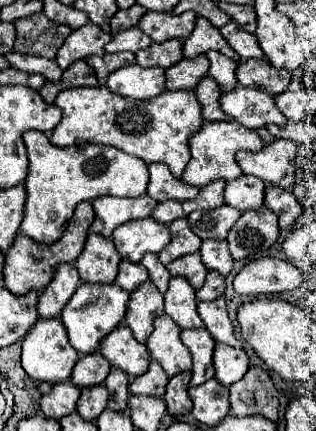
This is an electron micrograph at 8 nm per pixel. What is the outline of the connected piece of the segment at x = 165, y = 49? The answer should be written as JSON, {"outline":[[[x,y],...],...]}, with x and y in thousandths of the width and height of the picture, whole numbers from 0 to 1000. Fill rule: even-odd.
{"outline":[[[538,90],[519,100],[481,100],[468,114],[430,123],[430,142],[449,155],[544,155],[576,137],[576,95]]]}

